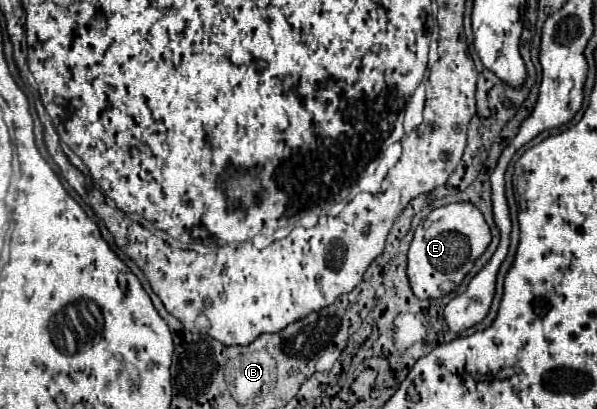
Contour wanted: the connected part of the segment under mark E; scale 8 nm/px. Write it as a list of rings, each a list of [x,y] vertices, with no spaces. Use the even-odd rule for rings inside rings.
[[[456,202],[432,210],[416,228],[408,250],[408,278],[412,292],[424,300],[440,298],[456,290],[490,242],[490,228],[472,202]]]

